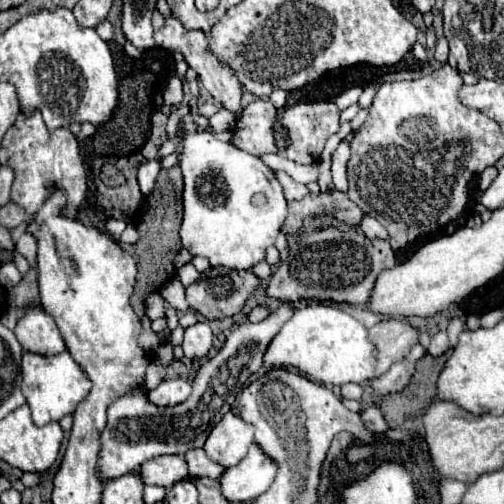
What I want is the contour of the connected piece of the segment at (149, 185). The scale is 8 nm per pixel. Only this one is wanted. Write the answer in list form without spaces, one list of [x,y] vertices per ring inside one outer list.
[[[151,159],[151,161],[147,161],[147,163],[143,163],[143,165],[139,167],[137,181],[139,181],[139,189],[141,189],[143,197],[149,197],[149,195],[151,195],[159,171],[161,171],[161,165],[159,165],[157,159]]]

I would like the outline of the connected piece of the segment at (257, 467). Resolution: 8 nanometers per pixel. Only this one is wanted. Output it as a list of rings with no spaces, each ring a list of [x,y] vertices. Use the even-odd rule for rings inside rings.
[[[253,443],[247,457],[235,467],[229,467],[219,483],[229,501],[253,501],[271,487],[275,475],[277,463],[263,453],[257,443]]]

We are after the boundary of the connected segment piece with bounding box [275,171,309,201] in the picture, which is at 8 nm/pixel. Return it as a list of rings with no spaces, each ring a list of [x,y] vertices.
[[[275,171],[275,177],[277,177],[277,181],[281,183],[281,187],[283,187],[283,193],[285,193],[285,199],[287,199],[287,201],[303,199],[303,197],[309,193],[307,185],[301,185],[301,183],[293,181],[285,171]]]

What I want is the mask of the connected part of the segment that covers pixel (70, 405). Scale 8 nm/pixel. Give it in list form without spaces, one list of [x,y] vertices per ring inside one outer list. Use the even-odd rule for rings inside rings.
[[[27,351],[23,353],[21,375],[23,375],[23,395],[27,399],[33,423],[37,427],[43,427],[51,421],[61,421],[65,415],[71,415],[91,391],[89,377],[77,365],[69,351],[57,355],[39,355]]]

